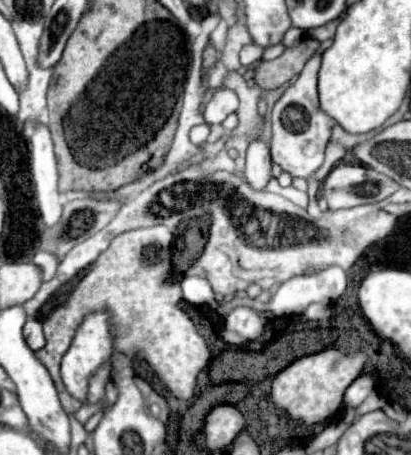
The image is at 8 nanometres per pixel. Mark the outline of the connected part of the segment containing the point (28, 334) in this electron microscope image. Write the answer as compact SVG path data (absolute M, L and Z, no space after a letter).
M28 319L26 325L24 325L24 337L26 337L26 343L30 345L30 349L38 351L46 345L46 339L44 339L44 333L42 333L42 323L38 319Z

